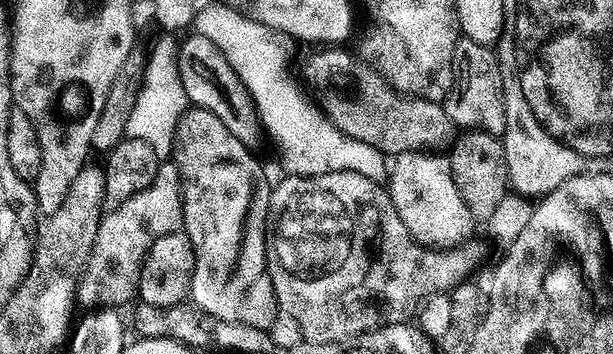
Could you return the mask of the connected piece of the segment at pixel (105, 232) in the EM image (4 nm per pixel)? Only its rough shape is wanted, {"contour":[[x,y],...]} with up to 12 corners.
{"contour":[[180,167],[101,219],[84,306],[131,305],[158,238],[183,227]]}

